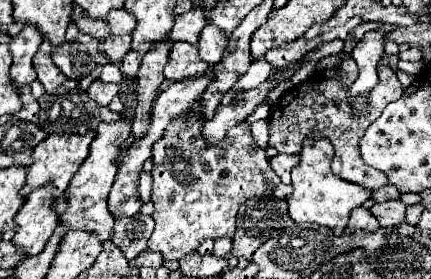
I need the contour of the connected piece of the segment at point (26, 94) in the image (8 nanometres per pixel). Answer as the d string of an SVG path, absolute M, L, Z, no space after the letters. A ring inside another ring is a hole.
M28 85L20 89L20 99L22 99L22 109L18 111L18 119L40 125L38 123L38 101L32 97L32 91Z

